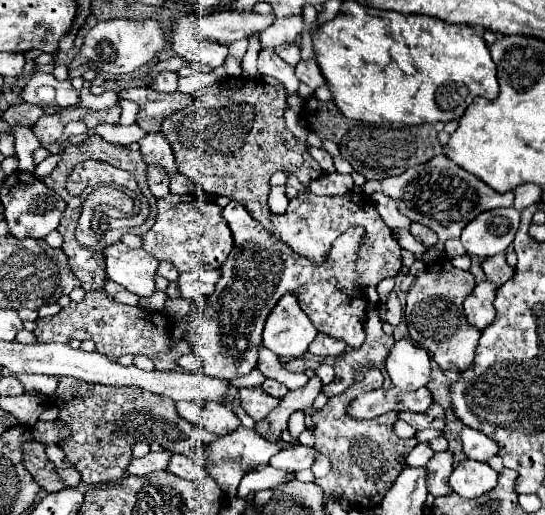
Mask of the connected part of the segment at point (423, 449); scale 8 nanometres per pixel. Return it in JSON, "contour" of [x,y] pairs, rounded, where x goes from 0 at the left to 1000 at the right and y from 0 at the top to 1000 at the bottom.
{"contour":[[[776,856],[776,860],[769,860],[769,864],[750,880],[747,903],[754,903],[754,907],[776,907],[776,903],[783,903],[783,895],[787,895],[794,883],[798,883],[798,876],[791,872],[791,864],[787,864],[783,856]]]}

